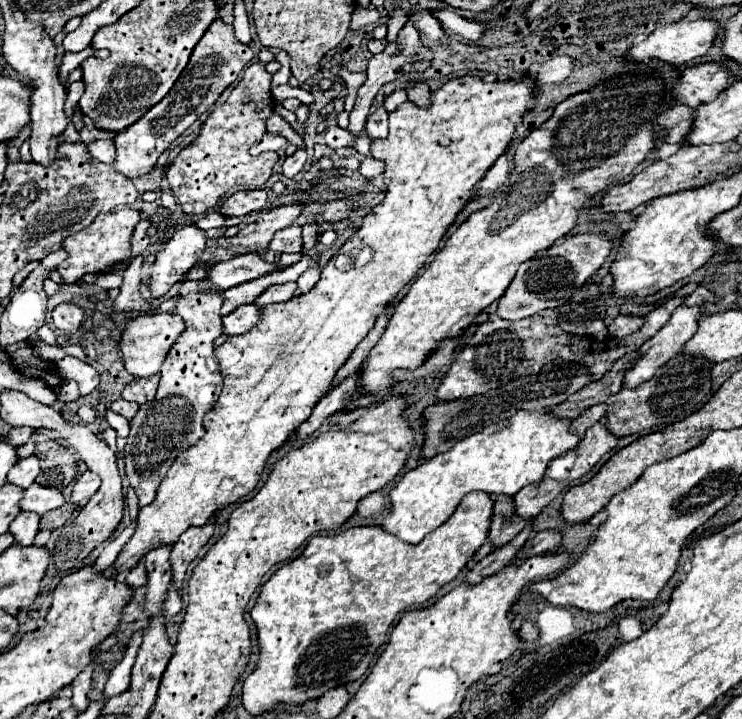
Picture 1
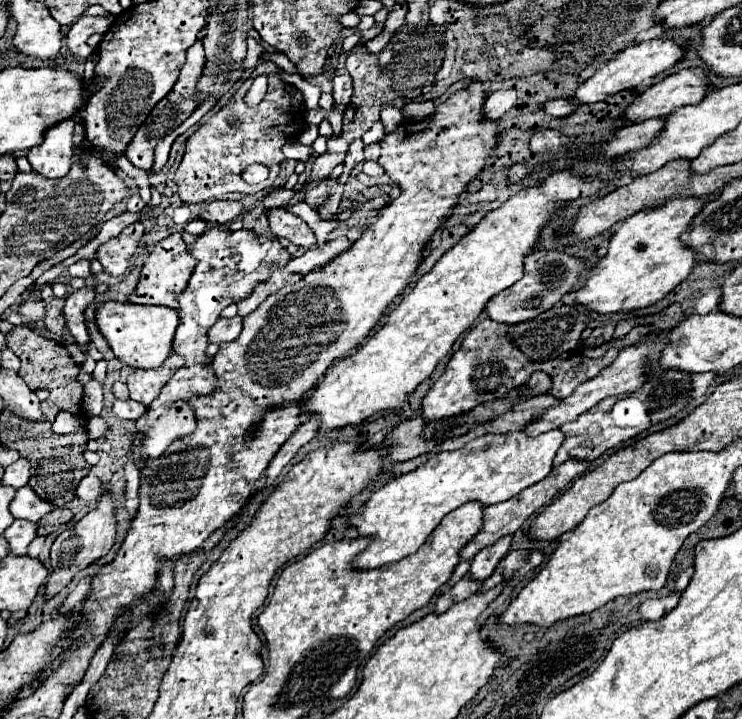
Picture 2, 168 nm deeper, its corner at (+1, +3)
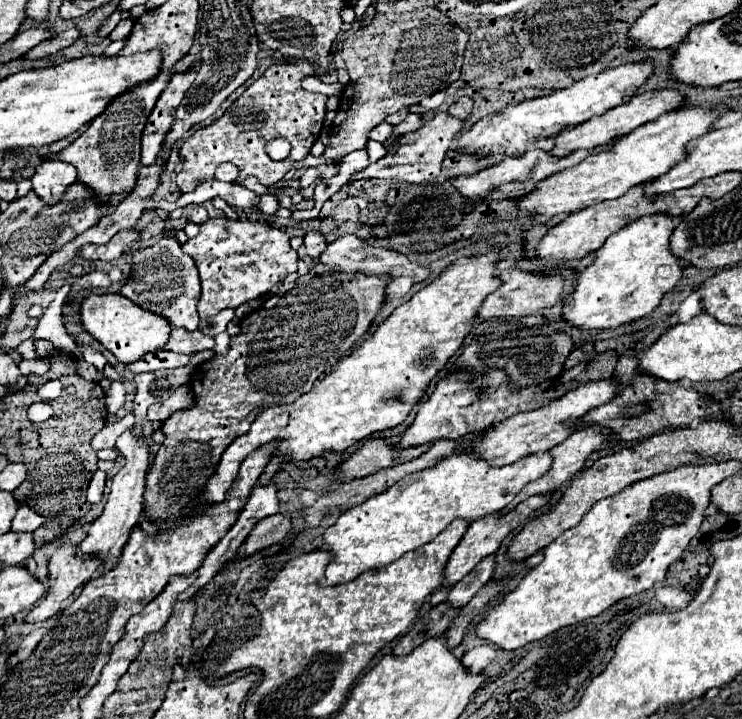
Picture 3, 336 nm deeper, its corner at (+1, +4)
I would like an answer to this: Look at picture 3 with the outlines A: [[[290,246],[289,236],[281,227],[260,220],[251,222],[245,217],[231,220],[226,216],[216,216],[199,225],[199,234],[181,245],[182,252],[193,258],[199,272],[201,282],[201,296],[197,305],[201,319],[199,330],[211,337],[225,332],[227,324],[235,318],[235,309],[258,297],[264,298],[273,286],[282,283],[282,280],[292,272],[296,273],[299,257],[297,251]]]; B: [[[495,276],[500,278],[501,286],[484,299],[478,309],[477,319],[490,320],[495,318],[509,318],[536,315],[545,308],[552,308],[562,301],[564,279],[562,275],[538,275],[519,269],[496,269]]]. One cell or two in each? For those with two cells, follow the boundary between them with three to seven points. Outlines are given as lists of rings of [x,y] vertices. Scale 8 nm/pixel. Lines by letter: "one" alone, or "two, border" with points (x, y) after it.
A: two, border (234, 310), (230, 308), (221, 309), (215, 315), (201, 319)
B: one

